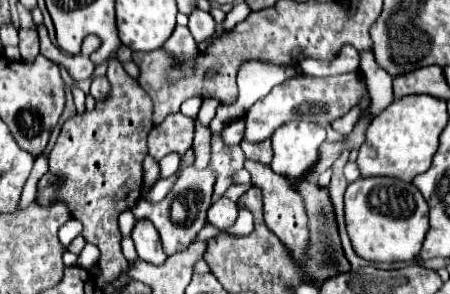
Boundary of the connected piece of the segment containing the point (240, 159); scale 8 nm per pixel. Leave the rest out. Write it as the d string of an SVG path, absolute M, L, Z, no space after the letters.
M213 136L211 140L211 160L209 160L209 166L217 178L215 178L215 188L213 188L213 196L211 200L219 200L223 198L225 190L231 186L231 174L239 168L243 168L245 164L245 154L241 150L241 146L227 146L223 144L221 136Z

